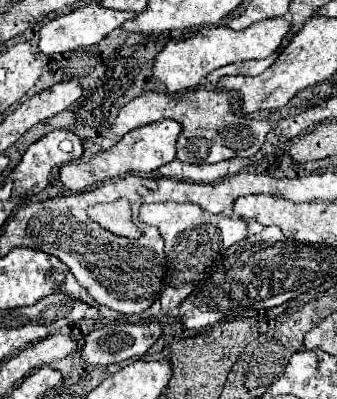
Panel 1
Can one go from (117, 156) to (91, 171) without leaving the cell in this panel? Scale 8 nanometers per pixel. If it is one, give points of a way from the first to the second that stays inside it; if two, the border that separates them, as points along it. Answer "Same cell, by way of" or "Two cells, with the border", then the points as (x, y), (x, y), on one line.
Same cell, by way of (103, 157)

